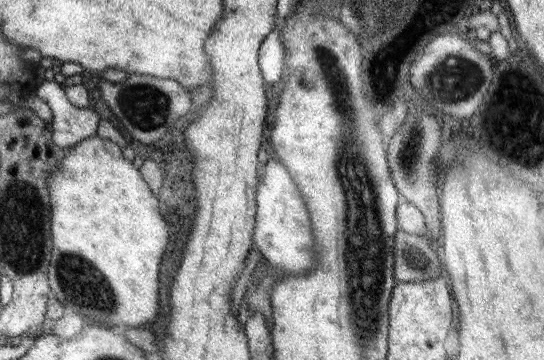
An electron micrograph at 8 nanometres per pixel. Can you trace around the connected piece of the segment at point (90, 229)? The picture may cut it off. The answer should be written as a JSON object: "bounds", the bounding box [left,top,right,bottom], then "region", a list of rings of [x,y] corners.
{"bounds":[48,135,168,328],"region":[[[98,135],[86,140],[81,140],[74,148],[66,150],[64,160],[57,166],[57,170],[51,174],[50,178],[50,194],[52,194],[52,230],[51,238],[53,242],[53,250],[50,258],[48,271],[48,279],[52,296],[60,301],[71,312],[76,312],[82,318],[90,318],[98,324],[102,324],[104,328],[132,328],[133,326],[144,326],[148,322],[152,322],[154,318],[160,316],[160,264],[162,264],[162,256],[164,250],[168,246],[168,226],[162,218],[159,204],[159,194],[152,192],[144,177],[140,174],[138,168],[124,158],[121,148],[110,141],[102,139]]]}

